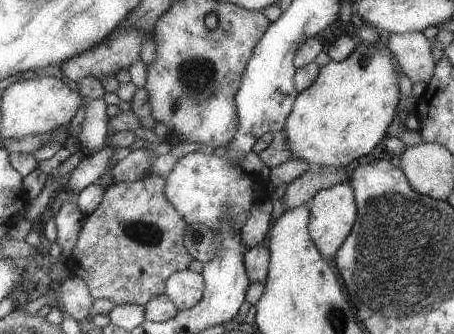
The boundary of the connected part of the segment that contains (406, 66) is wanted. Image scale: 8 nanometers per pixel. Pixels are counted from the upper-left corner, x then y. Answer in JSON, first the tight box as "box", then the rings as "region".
{"box":[383,32,435,82],"region":[[[405,32],[405,34],[387,34],[383,36],[385,46],[395,56],[401,72],[413,82],[429,82],[435,74],[435,64],[429,52],[429,42],[421,32]]]}

